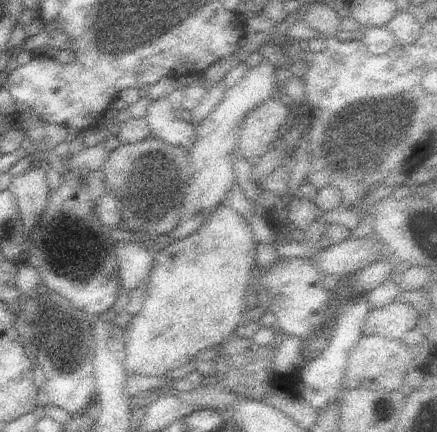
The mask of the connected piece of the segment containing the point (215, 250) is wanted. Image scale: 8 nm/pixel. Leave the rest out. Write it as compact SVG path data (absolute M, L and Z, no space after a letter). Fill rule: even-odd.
M226 199L224 204L220 204L199 230L154 255L143 306L124 329L126 378L134 374L168 376L170 371L188 367L198 352L220 346L247 319L248 307L253 300L251 289L256 281L252 276L252 266L257 264L260 242L253 233L248 216L235 209L231 201Z

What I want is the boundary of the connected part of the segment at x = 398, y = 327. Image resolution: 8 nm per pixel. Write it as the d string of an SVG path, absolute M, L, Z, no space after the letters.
M402 300L394 301L384 308L372 308L370 316L364 324L364 335L390 336L390 338L404 338L408 330L416 326L414 322L414 308L412 303L403 303Z

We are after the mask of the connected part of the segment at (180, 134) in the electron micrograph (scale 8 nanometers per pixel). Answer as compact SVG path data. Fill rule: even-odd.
M173 97L158 98L150 101L147 121L152 136L161 138L174 146L182 146L188 151L196 144L196 128L187 120L176 116L176 107L171 102Z

